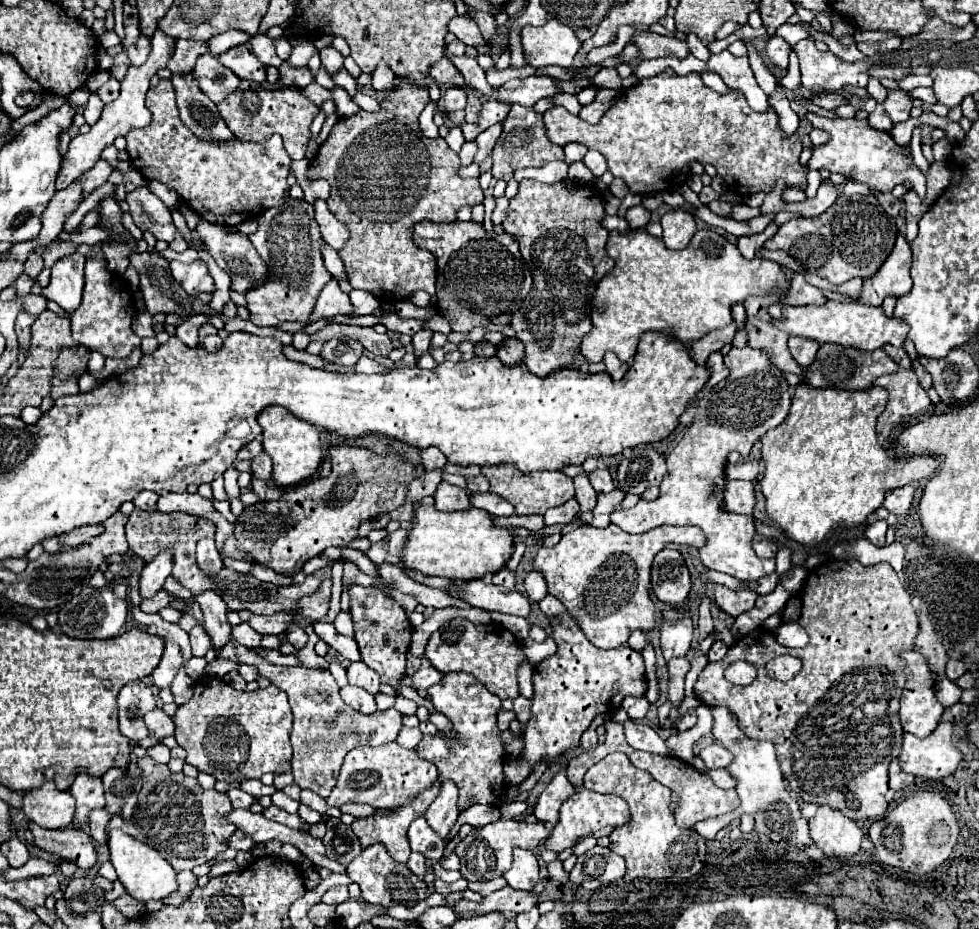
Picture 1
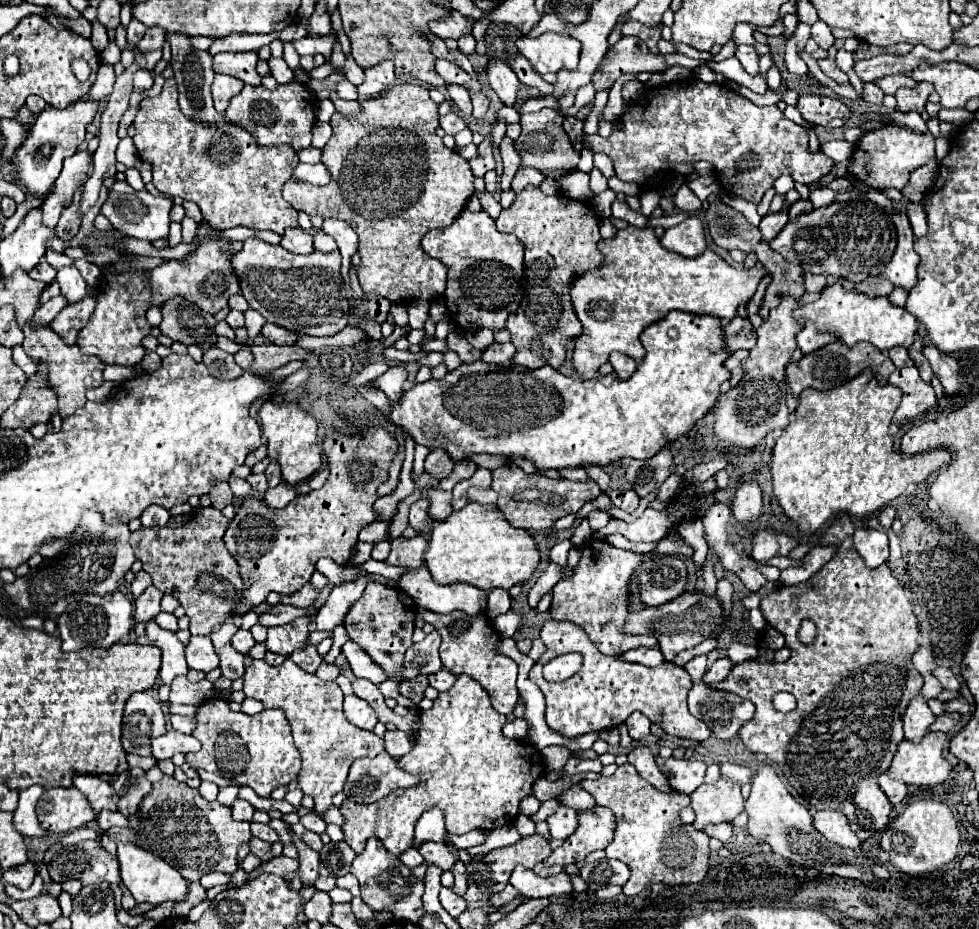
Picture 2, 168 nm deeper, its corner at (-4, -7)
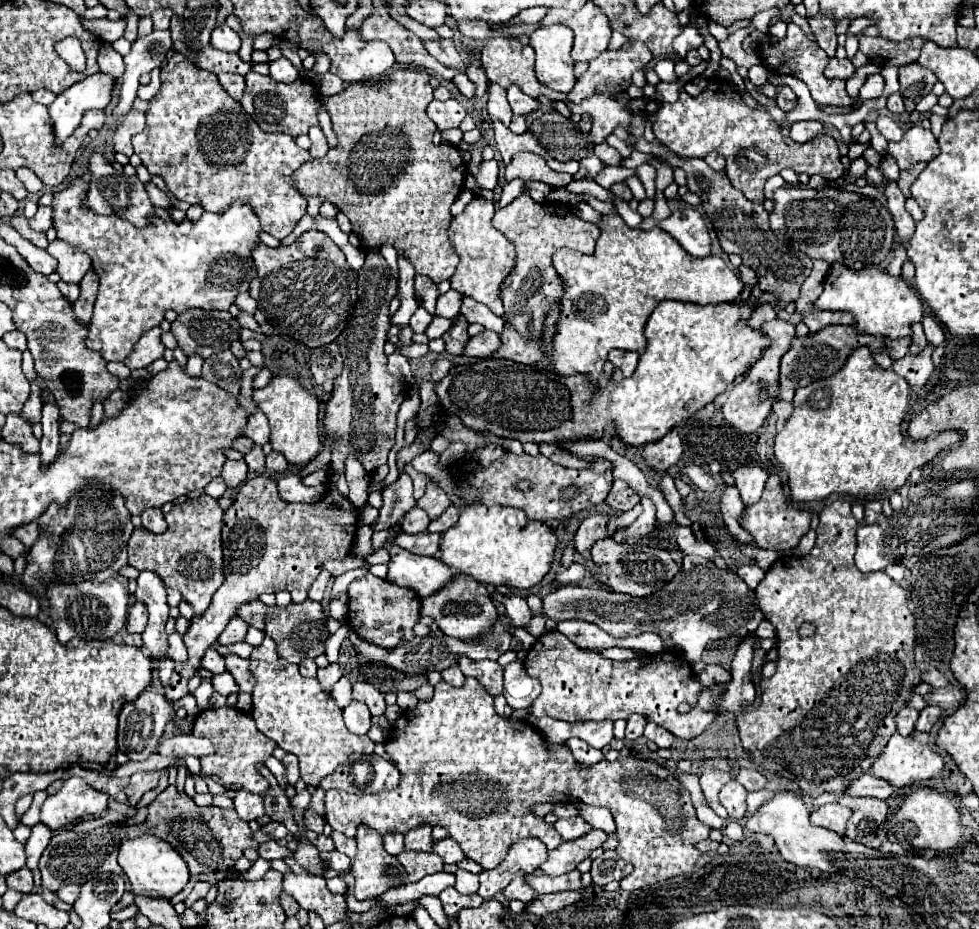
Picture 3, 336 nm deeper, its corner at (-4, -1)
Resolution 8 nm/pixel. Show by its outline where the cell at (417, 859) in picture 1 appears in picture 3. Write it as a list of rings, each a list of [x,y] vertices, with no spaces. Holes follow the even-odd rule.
[[[386,834],[384,836],[384,848],[392,856],[398,856],[400,852],[404,852],[404,836],[402,834]]]

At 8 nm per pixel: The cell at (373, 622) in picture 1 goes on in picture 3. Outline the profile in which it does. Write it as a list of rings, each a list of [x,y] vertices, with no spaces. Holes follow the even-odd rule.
[[[366,574],[358,580],[354,580],[348,588],[348,614],[346,624],[350,630],[354,630],[362,640],[376,644],[380,648],[394,648],[400,642],[406,642],[414,638],[412,626],[420,618],[420,598],[410,588],[394,586],[388,580],[376,578],[374,574]]]

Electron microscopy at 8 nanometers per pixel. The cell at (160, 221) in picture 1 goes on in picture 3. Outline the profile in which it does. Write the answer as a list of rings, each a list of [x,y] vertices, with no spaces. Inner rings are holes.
[[[92,154],[90,172],[92,172],[92,182],[88,190],[88,206],[92,212],[102,216],[126,218],[136,228],[144,228],[150,222],[150,218],[154,216],[154,204],[148,198],[146,186],[136,176],[126,176],[124,172],[116,172],[110,166],[110,162],[100,154]]]

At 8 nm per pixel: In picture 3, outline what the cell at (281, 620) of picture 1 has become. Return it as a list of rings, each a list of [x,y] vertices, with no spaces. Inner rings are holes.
[[[304,600],[300,604],[292,602],[286,608],[274,606],[266,618],[264,632],[276,642],[278,656],[292,664],[300,664],[304,658],[316,658],[318,654],[322,654],[324,642],[328,638],[328,632],[324,626],[324,610],[320,602],[312,602],[312,600]]]

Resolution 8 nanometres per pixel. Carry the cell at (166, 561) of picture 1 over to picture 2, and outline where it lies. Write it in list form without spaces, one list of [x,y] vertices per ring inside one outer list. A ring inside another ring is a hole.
[[[148,588],[140,598],[134,600],[134,620],[136,622],[148,622],[152,620],[158,612],[160,612],[160,600],[162,600],[162,592],[158,592],[158,588]]]

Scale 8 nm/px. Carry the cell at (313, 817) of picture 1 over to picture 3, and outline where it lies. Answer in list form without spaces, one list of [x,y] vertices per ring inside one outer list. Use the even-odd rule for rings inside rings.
[[[306,810],[304,812],[304,826],[306,828],[310,828],[310,830],[314,830],[316,834],[322,834],[322,828],[324,828],[324,818],[322,816],[318,816],[314,810]]]

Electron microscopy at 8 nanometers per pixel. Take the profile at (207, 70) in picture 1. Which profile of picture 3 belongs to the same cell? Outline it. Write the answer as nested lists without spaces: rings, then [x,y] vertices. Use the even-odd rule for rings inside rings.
[[[218,74],[218,82],[230,94],[230,98],[234,98],[234,100],[242,98],[244,76],[238,76],[238,74]]]

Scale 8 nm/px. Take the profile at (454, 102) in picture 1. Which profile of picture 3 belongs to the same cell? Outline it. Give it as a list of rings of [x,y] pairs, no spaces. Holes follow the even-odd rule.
[[[456,74],[452,82],[456,84],[456,88],[458,88],[466,98],[474,98],[474,84],[468,80],[466,74]]]

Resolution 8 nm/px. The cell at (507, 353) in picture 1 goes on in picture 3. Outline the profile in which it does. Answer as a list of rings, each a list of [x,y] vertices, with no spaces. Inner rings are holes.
[[[484,330],[478,336],[468,340],[464,354],[466,356],[476,356],[476,358],[488,358],[488,356],[492,356],[500,348],[500,344],[502,342],[500,342],[500,336],[496,332]]]

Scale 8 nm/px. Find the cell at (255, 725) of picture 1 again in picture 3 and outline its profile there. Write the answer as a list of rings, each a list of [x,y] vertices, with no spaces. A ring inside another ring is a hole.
[[[230,706],[208,708],[196,716],[192,734],[208,738],[216,746],[214,754],[200,758],[202,774],[206,774],[214,782],[218,782],[230,790],[248,790],[254,794],[266,794],[268,782],[266,782],[266,778],[262,778],[262,774],[258,774],[256,766],[264,764],[272,756],[274,748],[278,748],[278,744],[274,740],[266,738],[254,726],[254,718],[250,718],[248,712],[240,712]]]

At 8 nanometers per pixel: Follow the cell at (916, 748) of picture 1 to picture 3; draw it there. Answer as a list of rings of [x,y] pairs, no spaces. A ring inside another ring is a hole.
[[[916,730],[910,736],[902,736],[902,734],[896,732],[888,740],[888,744],[882,750],[882,754],[878,756],[878,760],[872,764],[870,774],[878,776],[878,778],[884,778],[884,780],[888,780],[890,784],[894,784],[898,788],[902,788],[906,784],[912,784],[916,780],[928,780],[928,778],[938,776],[942,772],[942,768],[944,768],[944,760],[942,760],[940,754],[936,754],[928,746],[928,742],[930,742],[930,734],[928,732],[918,732]]]

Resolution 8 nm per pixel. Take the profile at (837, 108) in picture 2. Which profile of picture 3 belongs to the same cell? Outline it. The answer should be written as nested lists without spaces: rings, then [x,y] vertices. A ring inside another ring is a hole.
[[[780,86],[780,88],[778,88],[776,102],[778,102],[778,106],[780,106],[784,112],[790,112],[790,110],[796,108],[796,104],[798,104],[798,96],[796,96],[788,86]]]

